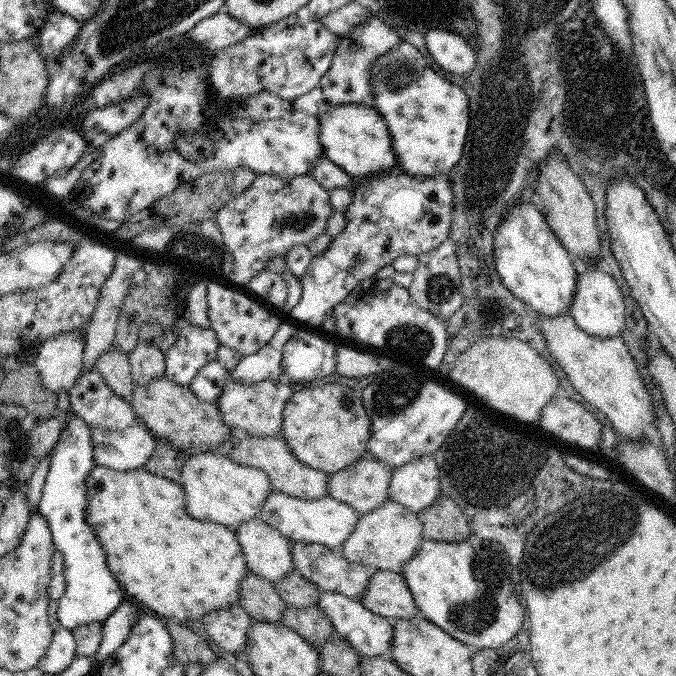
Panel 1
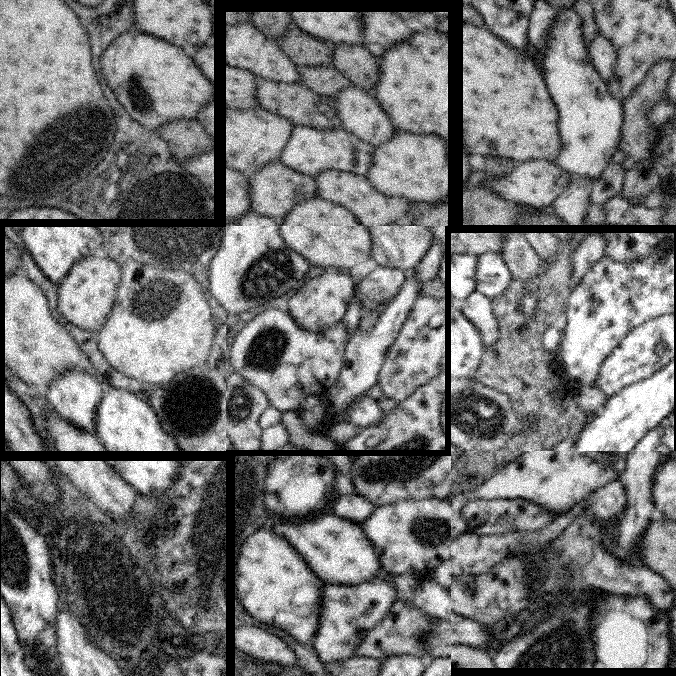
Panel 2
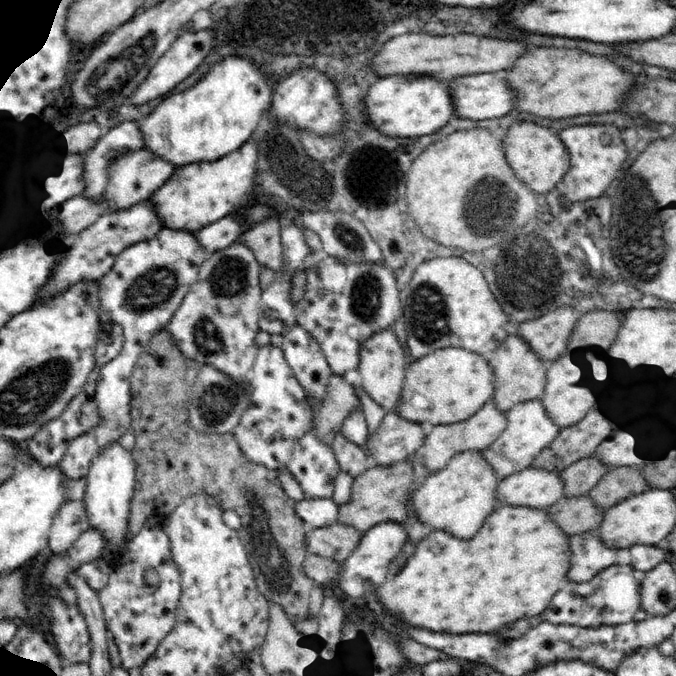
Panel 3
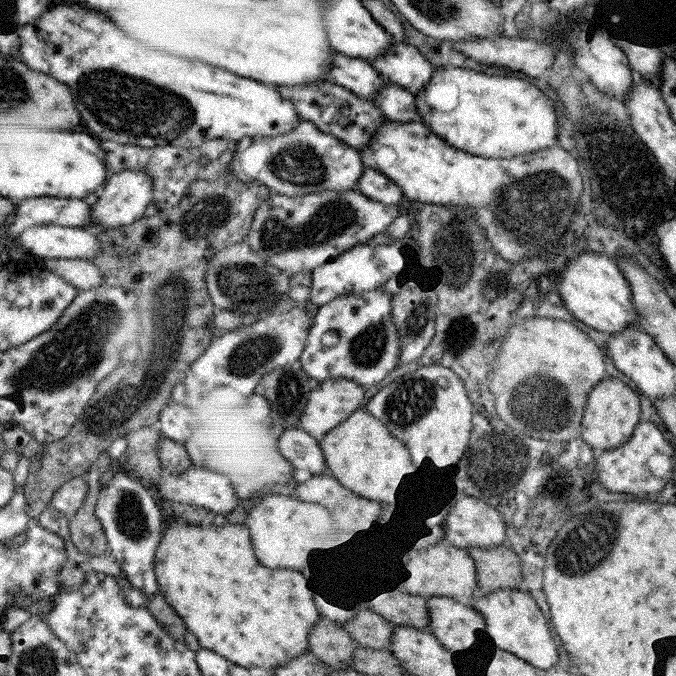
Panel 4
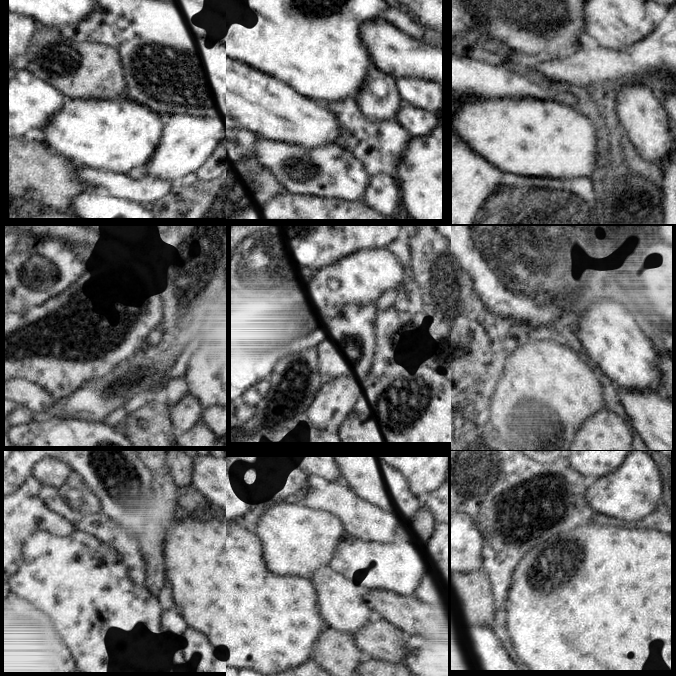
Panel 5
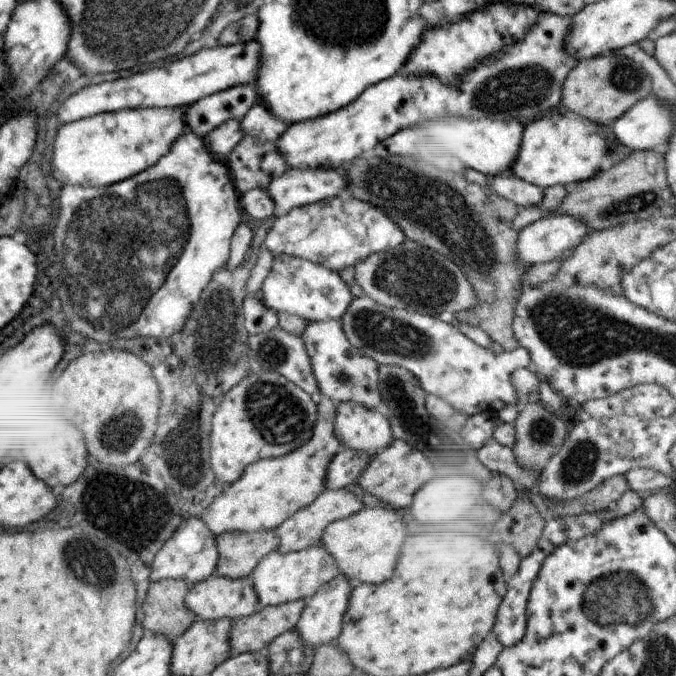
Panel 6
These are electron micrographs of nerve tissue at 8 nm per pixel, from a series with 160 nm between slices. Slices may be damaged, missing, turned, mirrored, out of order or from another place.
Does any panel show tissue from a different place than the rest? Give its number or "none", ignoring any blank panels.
none

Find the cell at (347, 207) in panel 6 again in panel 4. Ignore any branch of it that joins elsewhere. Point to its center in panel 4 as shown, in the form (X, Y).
(297, 234)

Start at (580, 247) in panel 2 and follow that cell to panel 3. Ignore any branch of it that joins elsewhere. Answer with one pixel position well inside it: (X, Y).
(287, 651)

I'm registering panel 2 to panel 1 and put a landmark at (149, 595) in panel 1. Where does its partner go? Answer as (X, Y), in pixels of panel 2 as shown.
(500, 47)

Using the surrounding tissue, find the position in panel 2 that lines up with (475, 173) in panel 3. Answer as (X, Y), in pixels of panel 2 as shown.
(128, 326)

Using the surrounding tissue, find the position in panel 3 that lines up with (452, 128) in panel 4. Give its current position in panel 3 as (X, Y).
(219, 131)

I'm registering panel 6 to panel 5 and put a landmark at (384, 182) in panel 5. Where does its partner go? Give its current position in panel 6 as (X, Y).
(270, 184)

